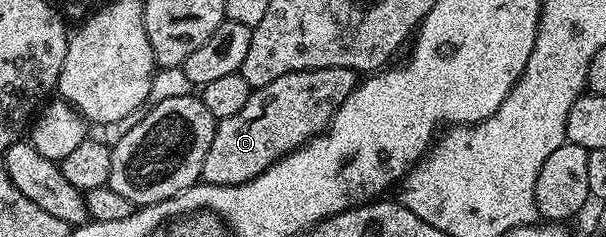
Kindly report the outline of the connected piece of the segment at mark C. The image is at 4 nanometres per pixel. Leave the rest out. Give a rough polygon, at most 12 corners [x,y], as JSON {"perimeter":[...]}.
{"perimeter":[[348,68],[285,74],[215,125],[204,184],[247,184],[319,135]]}

